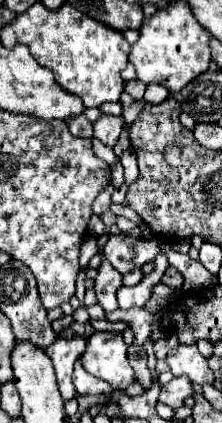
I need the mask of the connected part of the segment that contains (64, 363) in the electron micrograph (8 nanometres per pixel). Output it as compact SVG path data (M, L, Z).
M57 338L55 344L45 348L45 354L51 358L51 362L55 366L57 384L59 384L59 392L61 392L63 400L71 400L77 394L75 386L71 382L71 374L73 374L73 364L83 350L85 350L83 338L73 338L73 340Z

